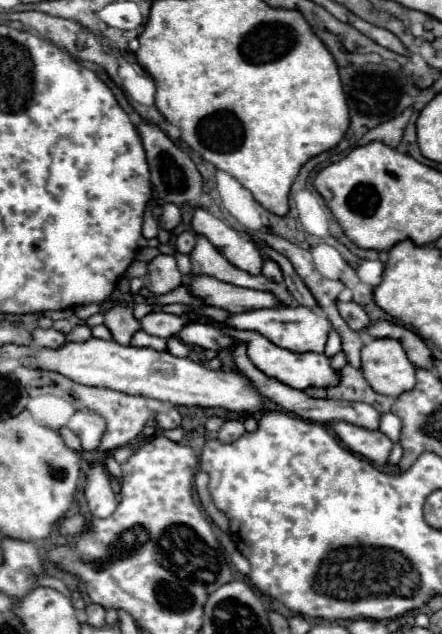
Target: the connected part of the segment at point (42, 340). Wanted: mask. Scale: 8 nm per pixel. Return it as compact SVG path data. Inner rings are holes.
M36 328L32 330L32 340L34 340L34 346L64 346L66 342L66 336L54 328L48 328L48 330L42 330L42 328Z

